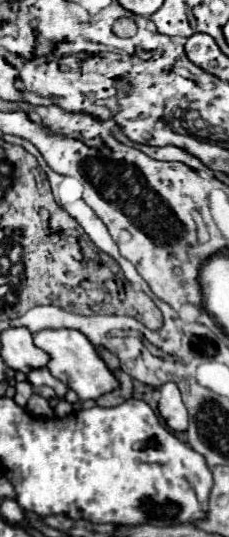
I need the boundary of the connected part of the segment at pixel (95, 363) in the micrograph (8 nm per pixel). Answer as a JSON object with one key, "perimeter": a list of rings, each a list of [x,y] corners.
{"perimeter":[[[44,329],[32,337],[34,337],[34,345],[48,353],[50,373],[56,379],[60,379],[64,385],[74,389],[82,401],[98,399],[100,395],[118,387],[118,381],[112,375],[112,371],[104,365],[104,361],[98,357],[94,345],[80,331],[76,331],[76,329]]]}

